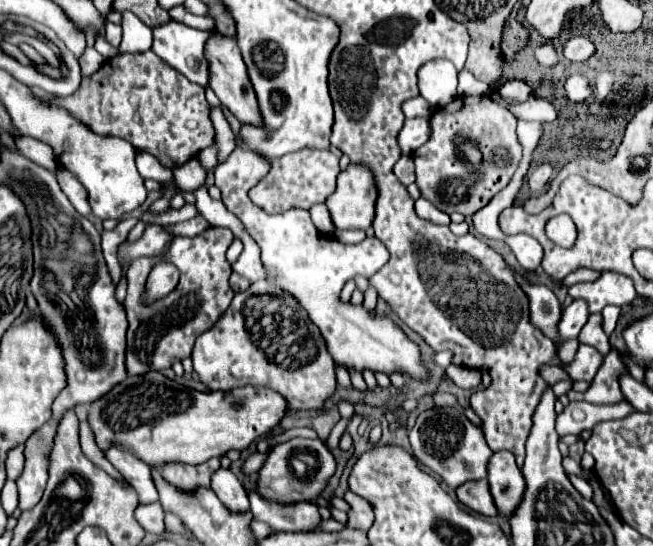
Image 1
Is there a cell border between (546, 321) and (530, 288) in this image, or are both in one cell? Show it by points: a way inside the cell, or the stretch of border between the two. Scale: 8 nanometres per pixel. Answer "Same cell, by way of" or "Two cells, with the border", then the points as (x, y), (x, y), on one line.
Same cell, by way of (536, 307)

